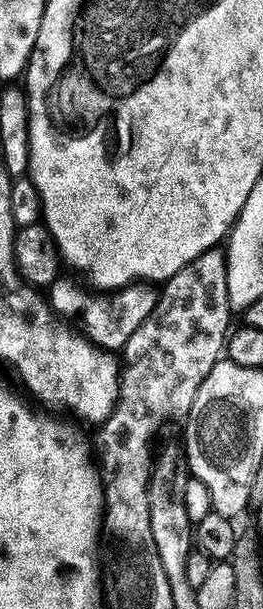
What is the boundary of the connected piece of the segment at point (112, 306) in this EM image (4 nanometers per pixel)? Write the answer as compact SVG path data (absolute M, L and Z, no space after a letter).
M60 276L49 287L49 305L60 318L71 324L78 324L82 333L94 346L108 352L122 351L129 336L133 336L133 332L141 328L145 316L153 312L159 299L159 290L151 284L123 286L111 293L87 290L82 290L77 283L70 282L66 276Z

